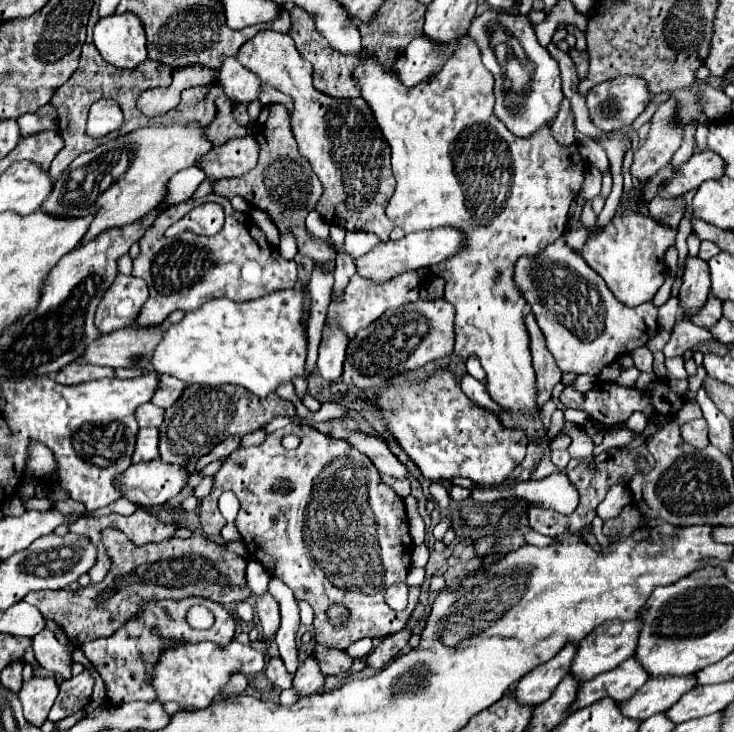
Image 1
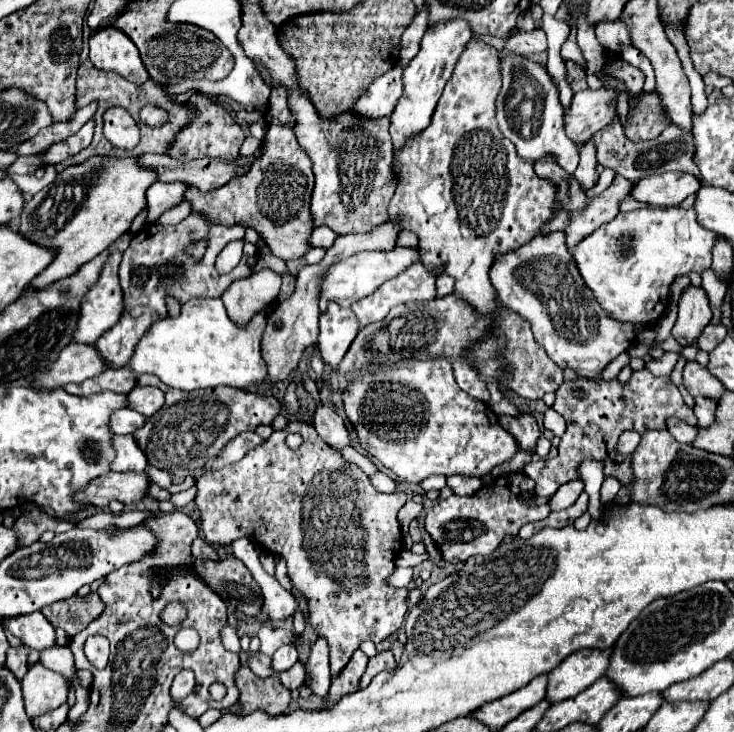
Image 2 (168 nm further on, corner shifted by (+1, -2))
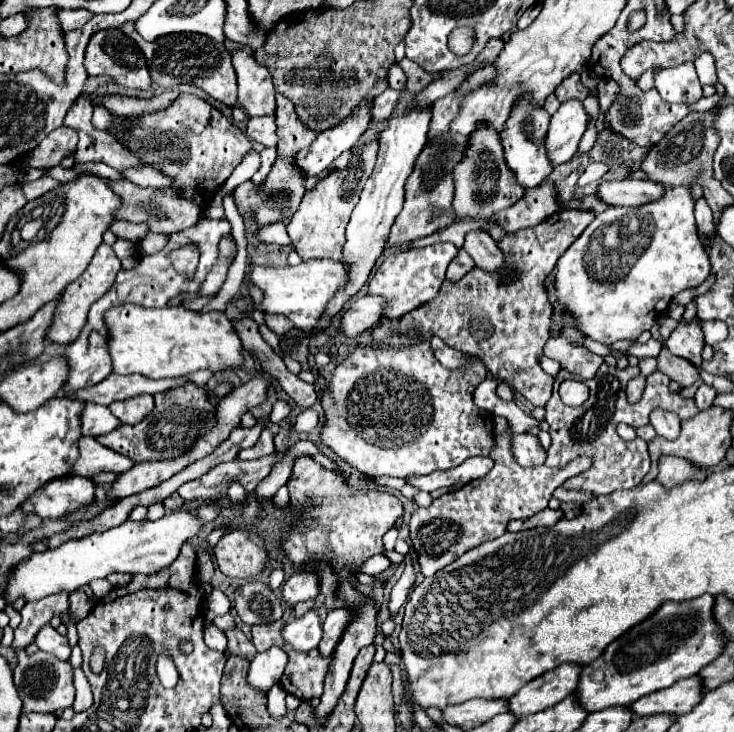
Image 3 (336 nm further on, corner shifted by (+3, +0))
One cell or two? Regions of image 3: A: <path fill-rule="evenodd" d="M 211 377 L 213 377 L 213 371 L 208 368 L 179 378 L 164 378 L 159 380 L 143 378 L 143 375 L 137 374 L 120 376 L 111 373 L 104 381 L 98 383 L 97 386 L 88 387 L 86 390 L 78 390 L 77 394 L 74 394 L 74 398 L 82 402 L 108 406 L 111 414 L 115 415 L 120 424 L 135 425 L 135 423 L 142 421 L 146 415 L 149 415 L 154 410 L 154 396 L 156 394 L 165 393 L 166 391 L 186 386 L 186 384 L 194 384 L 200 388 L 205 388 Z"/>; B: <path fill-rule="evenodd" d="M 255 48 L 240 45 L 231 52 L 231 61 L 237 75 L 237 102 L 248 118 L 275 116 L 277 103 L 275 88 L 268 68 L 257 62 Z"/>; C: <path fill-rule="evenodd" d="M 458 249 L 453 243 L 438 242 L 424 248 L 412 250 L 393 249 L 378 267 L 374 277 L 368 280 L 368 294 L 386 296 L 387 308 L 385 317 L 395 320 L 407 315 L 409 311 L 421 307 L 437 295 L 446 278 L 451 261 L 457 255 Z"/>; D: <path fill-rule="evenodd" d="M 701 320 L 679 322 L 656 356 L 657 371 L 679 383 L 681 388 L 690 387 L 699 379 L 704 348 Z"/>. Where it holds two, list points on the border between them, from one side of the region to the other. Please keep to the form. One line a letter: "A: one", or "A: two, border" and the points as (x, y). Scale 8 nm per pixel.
A: two, border (153, 396), (148, 393), (137, 394), (133, 397), (113, 401), (108, 406)
B: one
C: one
D: two, border (665, 345), (673, 354), (684, 358), (698, 368)

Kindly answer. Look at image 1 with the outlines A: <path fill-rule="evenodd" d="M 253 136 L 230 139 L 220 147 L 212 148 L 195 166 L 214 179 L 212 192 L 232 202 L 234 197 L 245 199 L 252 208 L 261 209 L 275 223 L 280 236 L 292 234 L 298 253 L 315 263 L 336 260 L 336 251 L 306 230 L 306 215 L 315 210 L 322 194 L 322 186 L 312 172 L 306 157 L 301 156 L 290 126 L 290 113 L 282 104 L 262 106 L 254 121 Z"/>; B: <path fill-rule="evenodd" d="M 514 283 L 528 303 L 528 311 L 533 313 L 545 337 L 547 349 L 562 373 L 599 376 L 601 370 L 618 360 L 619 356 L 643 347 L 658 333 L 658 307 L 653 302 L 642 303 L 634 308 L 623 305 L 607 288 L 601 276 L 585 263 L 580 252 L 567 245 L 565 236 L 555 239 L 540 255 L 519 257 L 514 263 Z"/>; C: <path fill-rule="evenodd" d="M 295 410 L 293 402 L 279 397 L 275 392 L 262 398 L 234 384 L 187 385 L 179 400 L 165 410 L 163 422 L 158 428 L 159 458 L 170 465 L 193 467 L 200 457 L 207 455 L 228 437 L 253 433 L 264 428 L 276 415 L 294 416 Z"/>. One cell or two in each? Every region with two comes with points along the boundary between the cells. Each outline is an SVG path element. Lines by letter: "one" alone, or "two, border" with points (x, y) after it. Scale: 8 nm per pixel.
A: two, border (253, 135), (259, 147), (257, 163), (254, 167), (240, 176), (221, 178), (215, 181)
B: one
C: one

